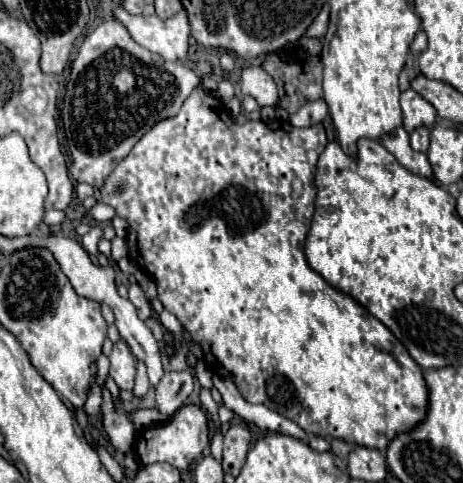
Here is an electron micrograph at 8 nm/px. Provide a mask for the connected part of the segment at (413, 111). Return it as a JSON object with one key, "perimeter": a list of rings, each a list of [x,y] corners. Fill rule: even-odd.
{"perimeter":[[[413,89],[401,93],[401,109],[403,109],[403,127],[411,133],[417,127],[431,127],[435,123],[437,111],[429,101],[417,95]]]}

